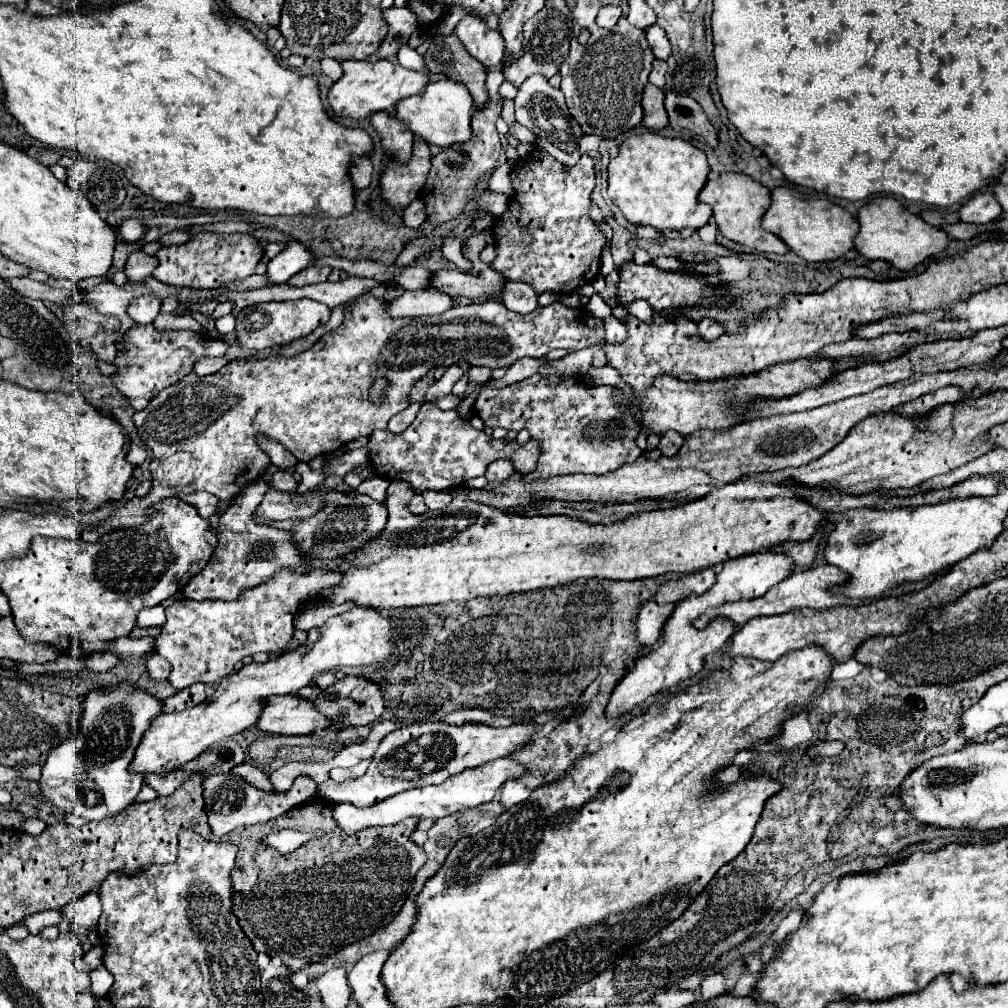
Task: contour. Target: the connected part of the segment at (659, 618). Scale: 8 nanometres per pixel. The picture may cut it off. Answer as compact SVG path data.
M654 600L644 602L636 620L632 622L634 630L636 630L636 638L634 638L636 644L644 646L644 648L652 648L660 636L662 622L672 614L672 610L674 610L674 604L660 606Z

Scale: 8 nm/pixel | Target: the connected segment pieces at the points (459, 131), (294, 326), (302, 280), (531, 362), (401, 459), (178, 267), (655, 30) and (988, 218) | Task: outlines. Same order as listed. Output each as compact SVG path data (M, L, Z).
M440 80L440 82L428 82L424 92L404 98L396 104L396 118L408 126L410 132L414 132L416 138L432 144L432 146L452 146L456 142L468 142L472 130L470 130L470 118L472 118L472 98L466 86L460 86L452 80Z
M302 298L302 300L288 300L288 302L262 302L252 304L248 308L238 310L236 314L236 340L250 350L266 350L270 346L288 344L296 338L308 336L318 326L324 326L330 320L330 308Z
M308 266L302 272L298 272L296 276L292 276L288 280L290 286L308 286L308 284L318 284L318 282L326 282L328 274L332 272L330 266Z
M522 358L520 362L516 362L512 368L508 368L508 372L498 379L490 379L487 382L487 386L492 388L504 388L510 384L520 382L520 380L526 380L530 378L532 374L538 372L540 366L546 366L548 360L546 358Z
M422 404L416 420L402 434L392 434L390 430L372 432L368 438L368 452L370 466L378 476L406 480L420 494L424 490L450 490L470 478L484 476L486 466L500 458L512 460L516 472L526 474L526 470L536 468L540 446L536 440L528 440L524 446L494 440L490 434L472 428L470 422L462 420L454 410L440 410L436 404Z
M200 232L190 234L186 244L166 246L156 252L158 268L152 276L156 276L164 284L172 286L188 286L188 288L220 288L232 280L244 280L256 272L258 262L262 260L262 250L252 242L250 234L216 234L216 232Z
M654 24L654 26L650 26L646 30L646 38L648 38L648 44L650 44L654 56L658 60L668 60L668 56L670 56L670 42L666 38L666 32L658 24Z
M980 192L972 196L962 208L960 208L960 222L972 222L972 224L986 224L996 220L1002 214L1002 208L998 206L992 192Z

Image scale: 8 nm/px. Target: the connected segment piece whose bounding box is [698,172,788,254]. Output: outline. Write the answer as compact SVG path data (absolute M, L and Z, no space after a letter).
M736 172L720 174L718 178L708 180L704 184L698 200L712 206L712 210L714 210L712 218L714 218L718 230L722 232L722 236L726 236L728 240L754 248L756 252L766 252L766 254L786 254L788 252L788 246L778 236L764 230L760 224L762 214L770 206L770 190L766 186L762 186L760 182L756 182L754 178L750 178L746 174L736 174Z

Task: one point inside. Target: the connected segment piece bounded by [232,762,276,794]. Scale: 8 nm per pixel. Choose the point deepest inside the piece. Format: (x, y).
(253, 774)

